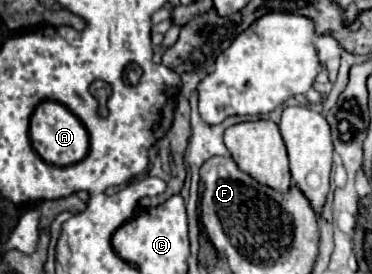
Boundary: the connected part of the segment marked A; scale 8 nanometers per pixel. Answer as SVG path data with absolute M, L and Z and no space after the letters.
M42 101L34 115L30 119L29 135L31 143L34 143L34 151L52 165L72 165L78 163L86 157L88 147L90 147L90 139L88 139L88 131L86 127L80 123L80 119L70 113L62 103L56 101Z

